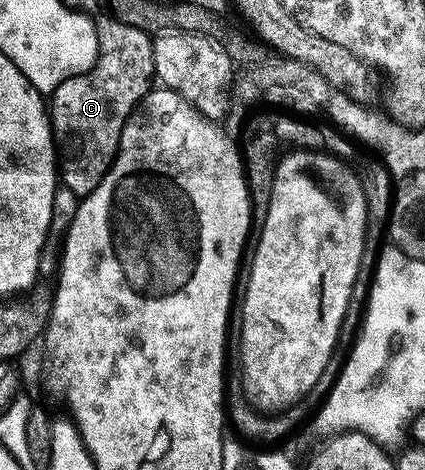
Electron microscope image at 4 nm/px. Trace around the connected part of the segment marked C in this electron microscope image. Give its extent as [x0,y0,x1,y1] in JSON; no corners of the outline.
[50,21,156,199]

